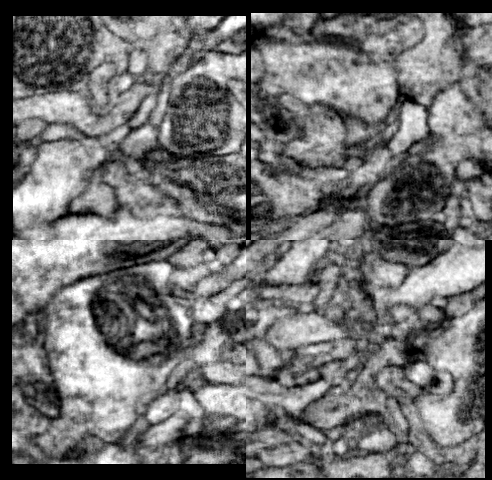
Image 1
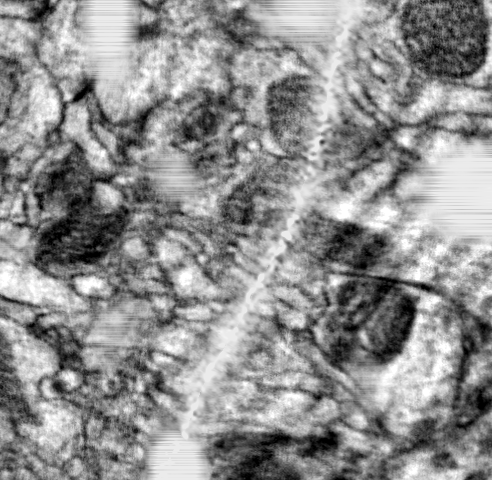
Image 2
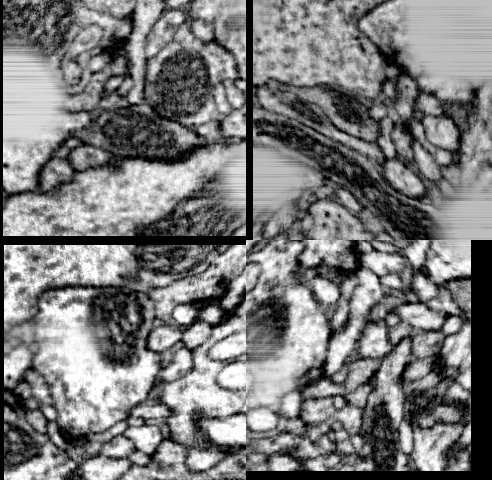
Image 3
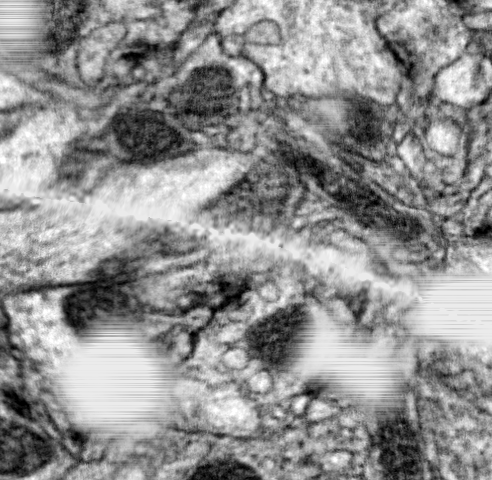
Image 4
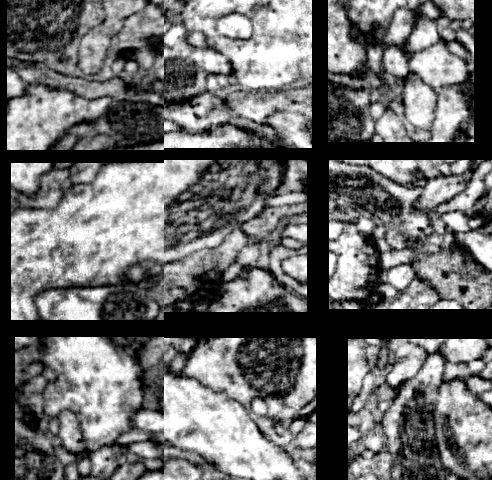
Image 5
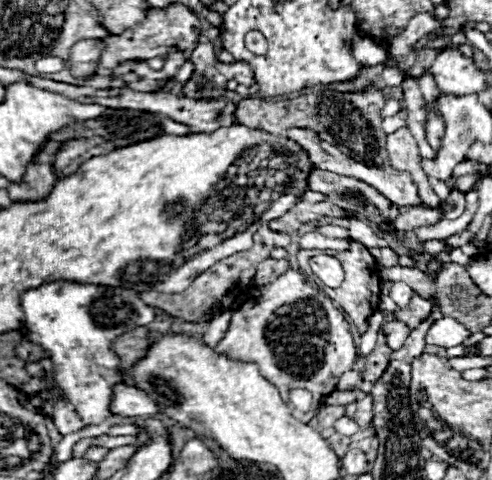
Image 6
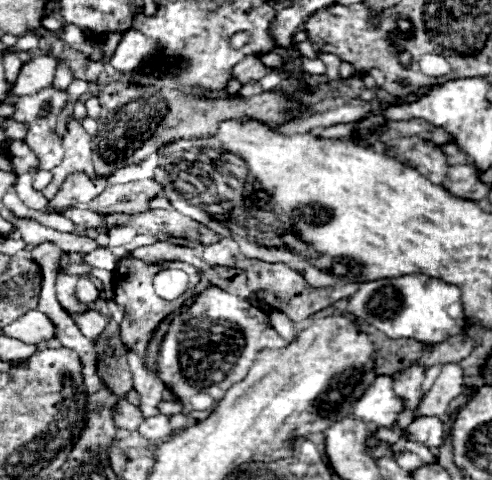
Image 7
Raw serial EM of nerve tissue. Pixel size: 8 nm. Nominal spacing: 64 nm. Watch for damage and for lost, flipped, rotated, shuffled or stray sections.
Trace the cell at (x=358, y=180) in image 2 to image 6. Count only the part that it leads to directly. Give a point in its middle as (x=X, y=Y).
(x=68, y=159)

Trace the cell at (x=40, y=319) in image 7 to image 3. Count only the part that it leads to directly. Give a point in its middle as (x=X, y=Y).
(x=422, y=320)

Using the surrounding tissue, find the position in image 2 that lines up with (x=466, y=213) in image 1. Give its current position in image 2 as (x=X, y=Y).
(x=18, y=212)

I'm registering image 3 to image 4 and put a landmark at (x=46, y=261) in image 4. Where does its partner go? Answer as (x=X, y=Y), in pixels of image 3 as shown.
(x=74, y=256)

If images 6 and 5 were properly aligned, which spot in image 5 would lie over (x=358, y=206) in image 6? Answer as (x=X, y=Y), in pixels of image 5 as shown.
(x=365, y=198)

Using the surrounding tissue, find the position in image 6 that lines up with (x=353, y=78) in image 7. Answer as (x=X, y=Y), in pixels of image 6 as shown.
(x=150, y=76)

